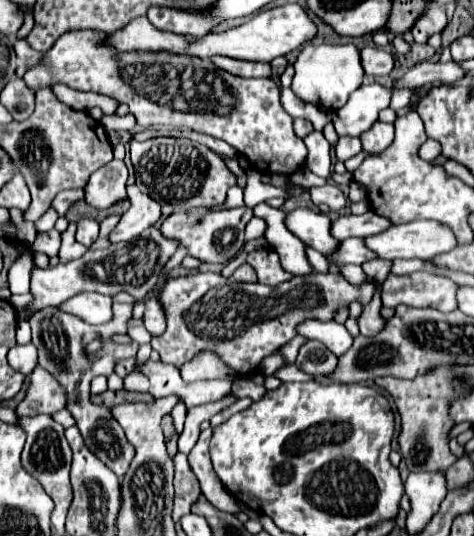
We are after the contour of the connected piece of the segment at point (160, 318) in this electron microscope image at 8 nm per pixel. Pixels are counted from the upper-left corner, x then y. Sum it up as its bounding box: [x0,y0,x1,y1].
[143,298,165,336]

